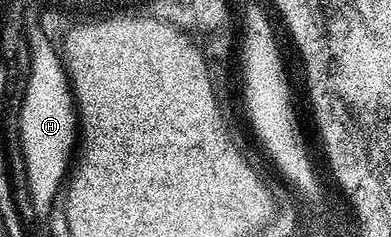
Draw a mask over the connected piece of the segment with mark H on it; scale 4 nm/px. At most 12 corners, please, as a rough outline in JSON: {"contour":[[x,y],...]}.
{"contour":[[32,26],[19,126],[26,198],[46,220],[77,151],[77,104]]}

